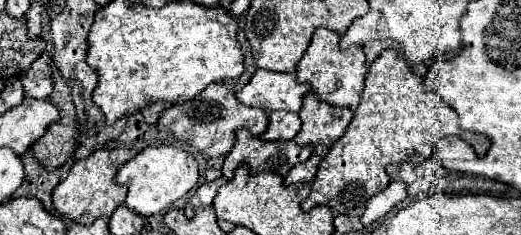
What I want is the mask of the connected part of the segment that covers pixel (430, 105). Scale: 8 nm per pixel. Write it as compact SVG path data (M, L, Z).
M384 50L366 74L362 102L346 134L332 146L328 156L320 162L318 174L312 182L310 196L302 202L302 210L314 206L330 206L332 210L348 216L360 216L366 202L390 184L386 166L392 162L420 164L434 154L434 140L450 134L470 140L478 154L490 148L490 138L484 134L464 132L458 126L458 114L444 104L438 94L426 94L424 78L414 74L398 50Z

